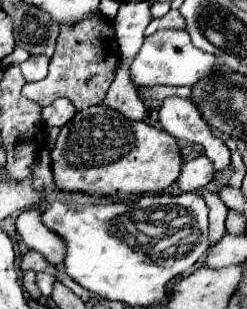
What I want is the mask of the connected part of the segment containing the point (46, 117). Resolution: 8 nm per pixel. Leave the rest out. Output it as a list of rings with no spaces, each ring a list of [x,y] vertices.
[[[58,99],[52,105],[42,109],[42,121],[46,127],[62,127],[76,113],[76,107],[68,99]]]

